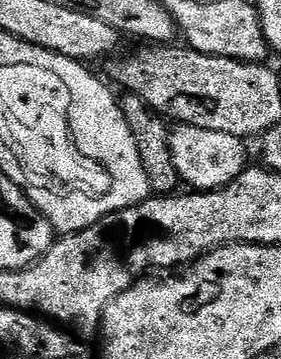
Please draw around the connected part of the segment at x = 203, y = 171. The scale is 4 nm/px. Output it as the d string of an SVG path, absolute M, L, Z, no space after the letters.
M176 124L171 129L168 141L170 142L170 154L174 154L174 170L178 170L181 181L189 189L197 192L213 192L238 178L244 169L249 167L248 148L243 139L234 134L222 134L222 130L202 130L202 126L190 126L189 124Z

